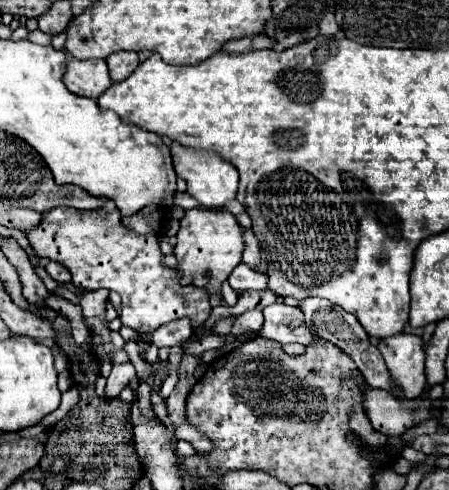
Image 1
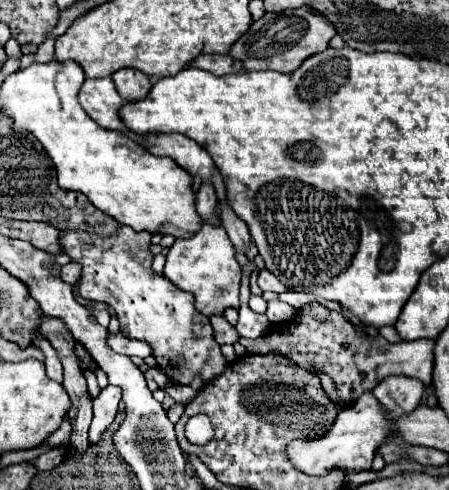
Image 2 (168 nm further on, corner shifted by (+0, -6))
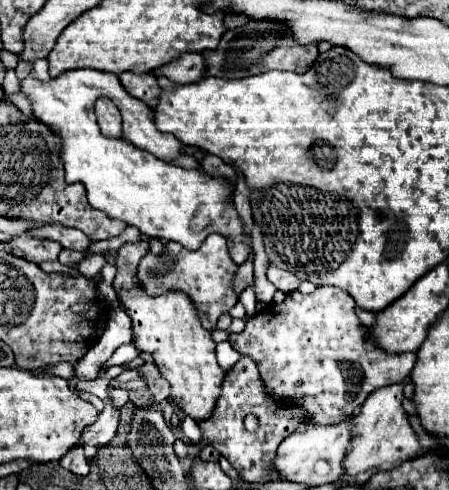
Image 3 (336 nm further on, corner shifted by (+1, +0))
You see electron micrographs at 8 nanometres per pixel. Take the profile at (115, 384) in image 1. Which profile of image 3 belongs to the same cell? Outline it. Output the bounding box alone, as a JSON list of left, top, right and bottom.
[81,396,119,460]

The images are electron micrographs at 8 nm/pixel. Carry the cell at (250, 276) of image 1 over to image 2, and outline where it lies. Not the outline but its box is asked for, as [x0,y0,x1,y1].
[258,268,288,294]

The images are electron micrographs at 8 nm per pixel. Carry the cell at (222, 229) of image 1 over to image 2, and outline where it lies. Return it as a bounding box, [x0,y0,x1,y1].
[164,224,240,316]

